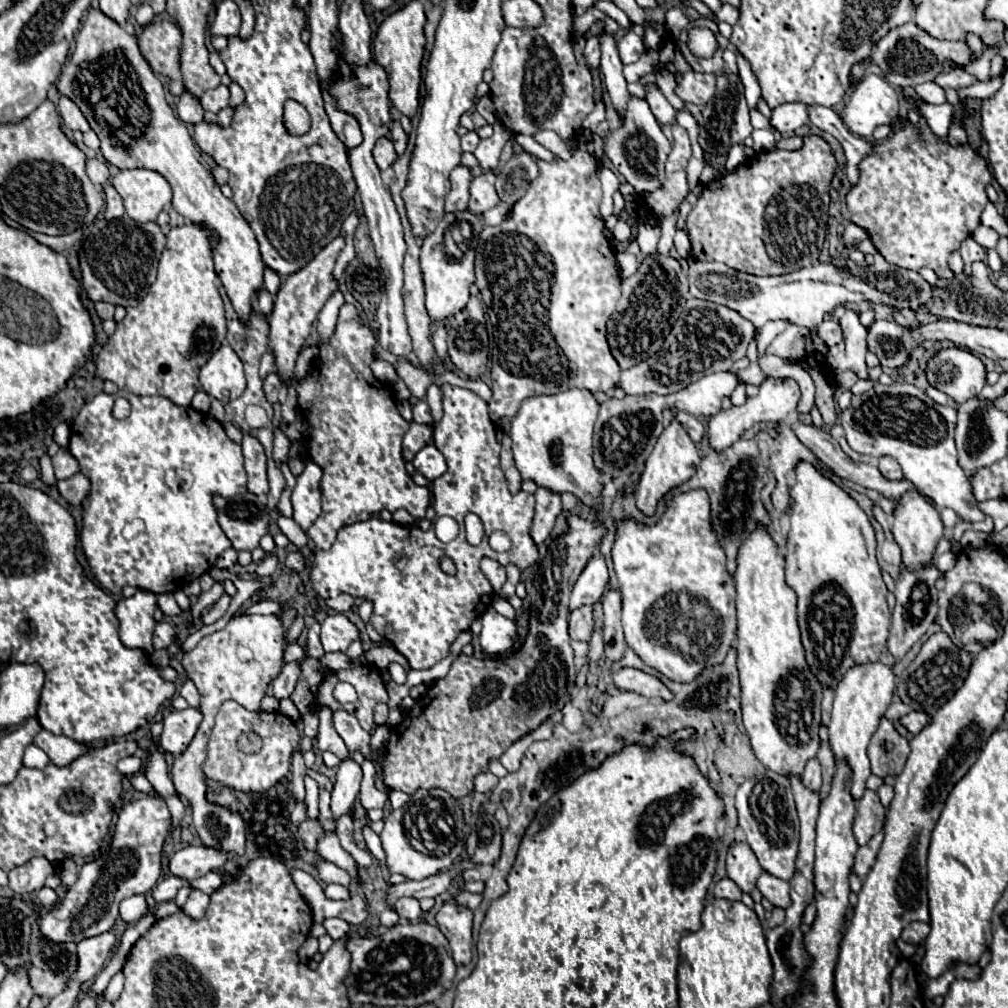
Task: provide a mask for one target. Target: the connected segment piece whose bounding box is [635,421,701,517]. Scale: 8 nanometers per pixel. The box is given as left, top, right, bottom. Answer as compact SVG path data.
M671 421L671 425L661 433L661 437L657 439L657 445L653 449L653 453L649 455L649 459L645 461L645 469L641 475L641 481L637 485L635 491L635 501L637 501L637 509L641 513L645 513L647 517L655 515L655 507L657 503L673 489L683 485L687 479L691 479L691 475L695 475L695 469L701 463L701 455L699 449L695 447L695 443L691 441L691 437L687 435L687 431L677 423Z

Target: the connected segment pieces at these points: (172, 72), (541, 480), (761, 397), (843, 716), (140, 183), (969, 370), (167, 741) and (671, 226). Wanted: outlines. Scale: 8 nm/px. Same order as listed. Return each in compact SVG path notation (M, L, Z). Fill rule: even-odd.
M161 21L149 25L141 37L139 47L151 69L173 83L181 79L179 71L179 49L181 49L181 31L171 21Z
M569 389L557 395L537 395L523 401L519 413L511 421L513 459L523 479L533 479L537 485L555 493L573 493L589 507L601 505L601 473L593 467L593 425L599 403L593 393Z
M769 377L759 387L759 393L755 397L749 397L745 405L731 407L727 411L719 411L717 415L713 415L709 419L709 425L707 425L707 445L709 445L709 449L713 449L713 451L727 449L731 443L735 443L737 439L741 439L747 429L751 429L757 423L763 423L763 421L765 423L767 421L779 423L779 421L783 421L789 413L795 411L799 397L801 397L799 385L793 379L771 379Z
M867 663L867 665L851 667L835 689L833 713L831 713L831 721L827 725L829 745L833 751L835 763L847 763L851 773L853 773L851 797L855 801L859 801L863 797L865 781L871 775L867 745L871 741L871 735L875 733L875 727L879 725L879 719L885 715L887 707L891 705L893 693L895 693L893 669L889 665L883 665L883 663Z
M125 169L113 177L113 187L125 201L127 215L137 223L155 221L171 205L171 187L151 169Z
M951 347L931 357L927 379L957 403L965 403L981 393L985 385L985 365L977 355Z
M187 707L183 711L171 711L163 719L163 733L159 737L161 749L173 755L181 755L195 737L201 719L201 711L193 707Z
M675 209L671 215L667 215L667 219L661 221L661 233L663 233L663 245L659 245L661 253L669 253L671 245L673 245L673 235L675 235L675 223L679 217L679 209Z

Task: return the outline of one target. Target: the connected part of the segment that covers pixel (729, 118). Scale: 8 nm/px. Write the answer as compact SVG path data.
M723 71L717 75L717 91L713 99L703 107L703 129L699 131L699 145L701 149L711 155L727 155L733 145L743 145L743 141L751 135L753 127L749 121L749 107L743 95L743 83L739 75Z

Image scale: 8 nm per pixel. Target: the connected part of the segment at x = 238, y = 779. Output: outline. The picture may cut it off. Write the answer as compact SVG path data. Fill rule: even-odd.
M225 701L215 717L215 727L209 739L209 747L207 747L207 759L203 763L203 775L207 779L219 781L223 787L233 789L233 791L243 791L247 795L265 793L283 777L287 777L287 773L291 771L291 755L293 751L299 749L299 739L301 737L299 737L297 725L283 713L279 711L251 713L235 701ZM249 731L257 733L263 745L257 753L247 755L239 749L237 739L239 735L249 733Z

